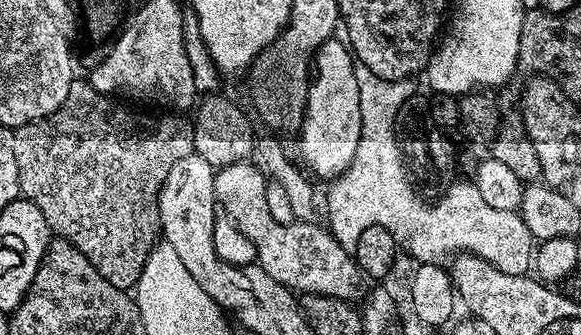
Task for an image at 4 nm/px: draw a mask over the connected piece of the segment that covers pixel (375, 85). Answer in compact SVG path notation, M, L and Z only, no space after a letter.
M364 68L358 69L355 74L355 84L359 88L359 112L361 113L361 135L359 148L355 148L355 156L351 164L342 174L328 183L327 188L337 194L337 198L330 198L327 194L323 198L323 210L327 214L333 210L333 202L337 202L337 214L333 218L357 218L357 234L362 235L367 228L387 228L391 236L395 236L398 247L409 249L418 263L440 263L441 258L448 259L458 254L474 254L492 264L503 273L528 275L535 262L535 239L528 231L527 224L518 211L499 211L491 208L483 200L479 188L472 181L461 182L453 186L449 194L440 195L441 203L432 206L432 201L426 200L413 188L413 183L401 161L401 153L397 147L395 136L395 116L404 102L415 92L414 83L409 80L392 82L375 76L375 72Z

